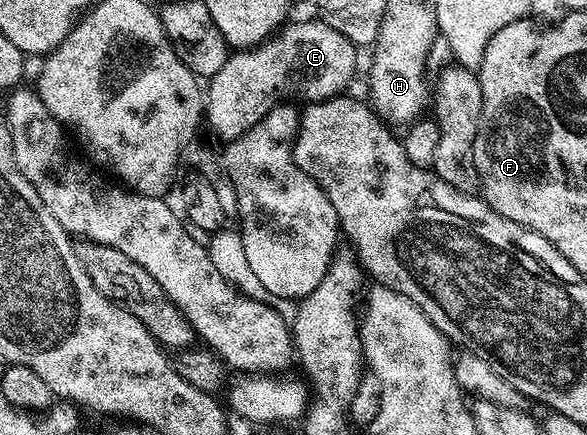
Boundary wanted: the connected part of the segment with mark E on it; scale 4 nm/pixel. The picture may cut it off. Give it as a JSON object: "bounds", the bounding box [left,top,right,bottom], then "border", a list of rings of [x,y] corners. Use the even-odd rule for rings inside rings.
{"bounds":[203,18,357,142],"border":[[[319,18],[304,20],[301,24],[291,24],[279,34],[265,40],[263,44],[257,44],[247,50],[233,51],[226,66],[222,66],[222,70],[218,70],[218,74],[214,74],[207,81],[206,91],[203,93],[203,119],[206,121],[206,128],[208,124],[209,130],[221,142],[237,140],[239,136],[246,134],[246,130],[250,130],[250,126],[254,126],[271,108],[276,107],[281,98],[287,97],[284,96],[287,92],[300,92],[304,102],[315,102],[329,100],[347,89],[344,87],[351,82],[352,75],[356,72],[357,45],[350,43],[346,37],[338,34],[338,30],[334,30]]]}

